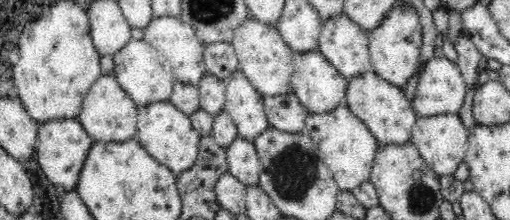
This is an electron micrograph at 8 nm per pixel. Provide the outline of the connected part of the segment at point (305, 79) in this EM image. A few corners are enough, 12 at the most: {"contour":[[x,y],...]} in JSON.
{"contour":[[321,51],[294,53],[290,90],[307,112],[343,104],[345,77]]}

